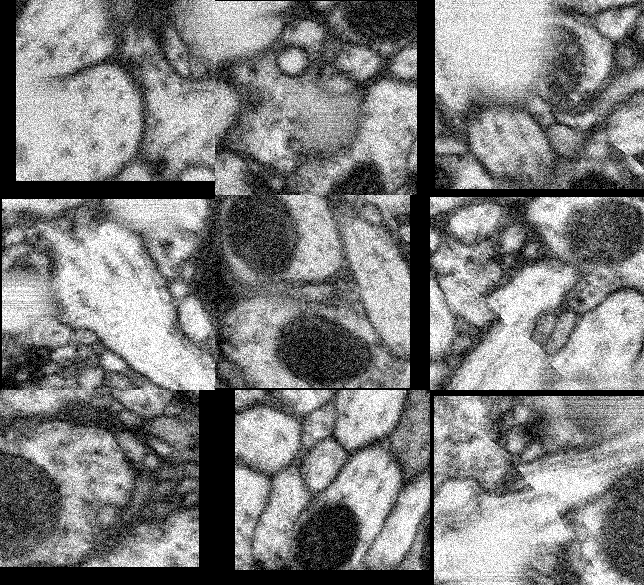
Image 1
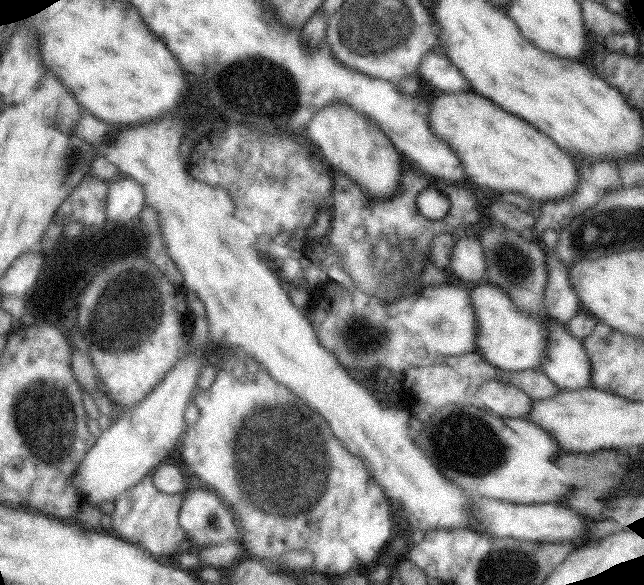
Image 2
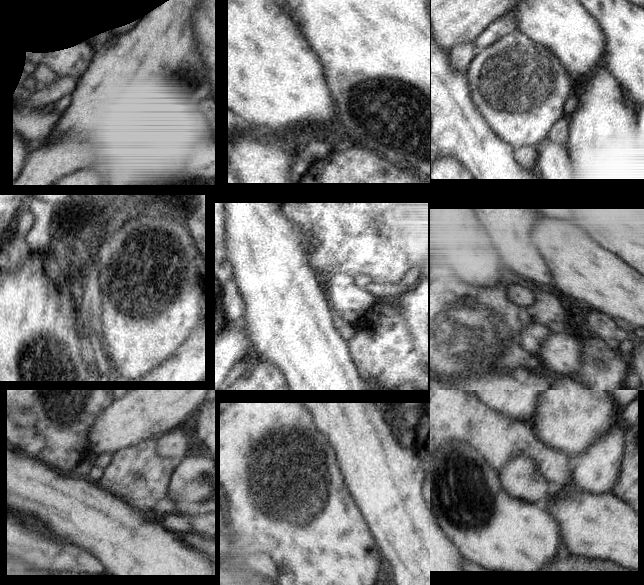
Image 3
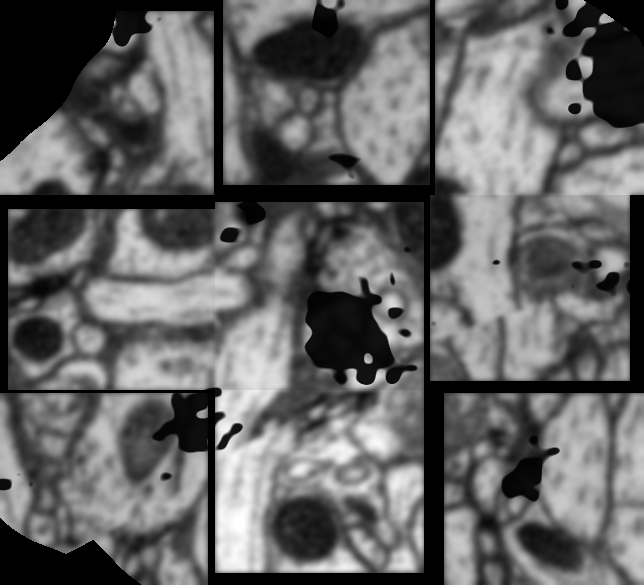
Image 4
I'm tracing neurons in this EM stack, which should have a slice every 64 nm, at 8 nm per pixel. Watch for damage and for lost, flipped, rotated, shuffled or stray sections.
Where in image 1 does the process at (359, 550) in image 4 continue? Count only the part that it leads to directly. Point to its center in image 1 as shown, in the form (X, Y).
(322, 464)

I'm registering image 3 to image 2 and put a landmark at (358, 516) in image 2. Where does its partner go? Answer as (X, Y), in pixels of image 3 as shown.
(347, 553)

